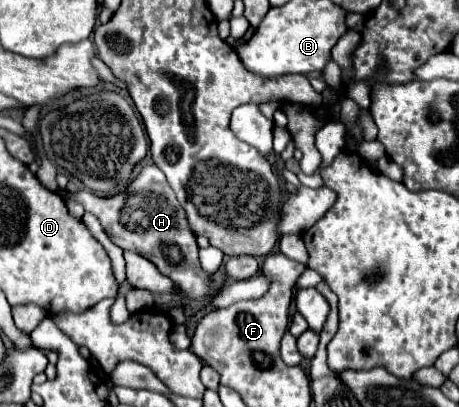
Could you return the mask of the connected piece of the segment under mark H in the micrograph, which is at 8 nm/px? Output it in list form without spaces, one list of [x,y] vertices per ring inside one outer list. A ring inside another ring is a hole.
[[[155,164],[143,166],[129,188],[115,196],[99,198],[89,190],[81,190],[75,194],[75,198],[85,206],[87,212],[95,212],[103,230],[119,248],[133,250],[151,260],[159,272],[169,276],[187,298],[203,300],[209,296],[211,274],[205,272],[199,264],[195,234],[189,228],[185,210],[177,202],[175,192]]]

